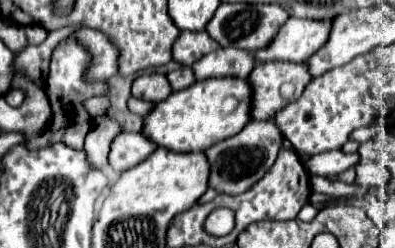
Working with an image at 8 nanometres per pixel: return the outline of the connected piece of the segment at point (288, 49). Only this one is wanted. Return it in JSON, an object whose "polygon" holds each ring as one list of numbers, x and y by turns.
{"polygon":[[289,17,273,41,259,49,251,51,257,63,267,63,267,61,289,61,289,63,301,63,317,51,327,35,329,35,331,21,311,21,311,19,297,19]]}

